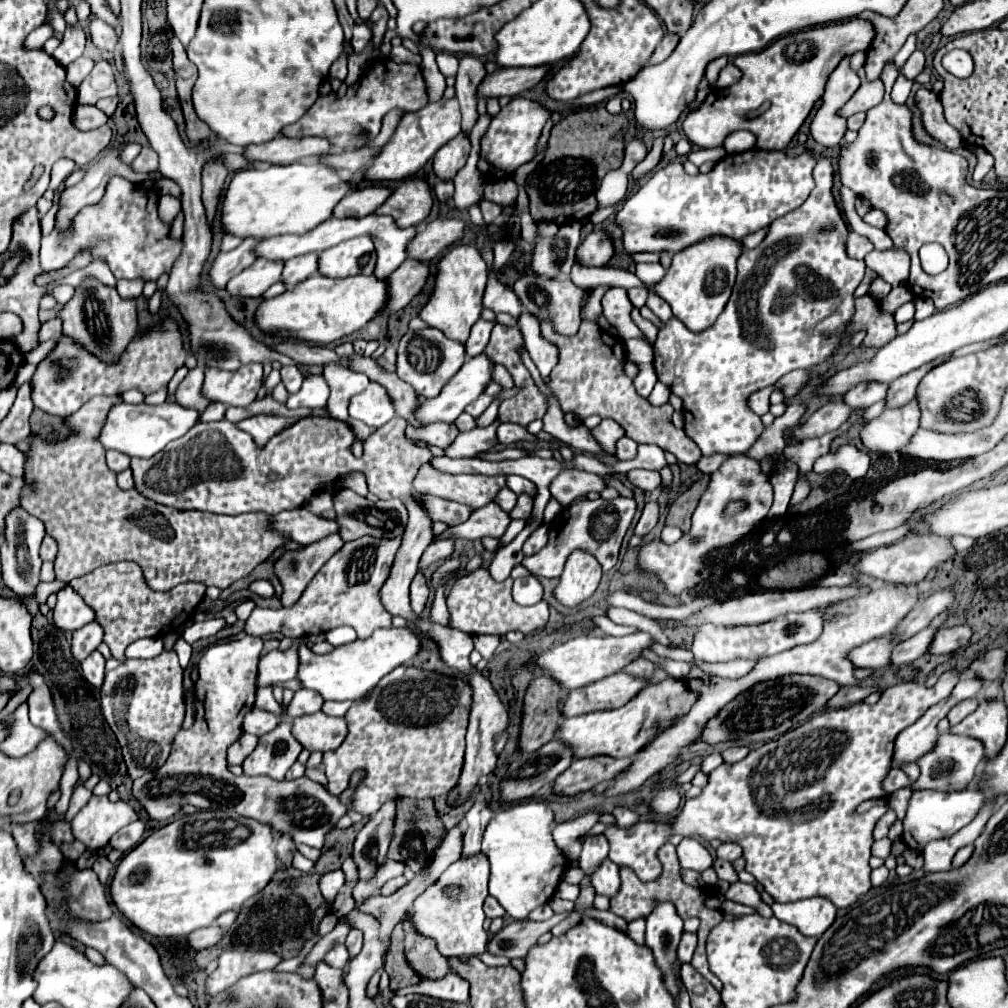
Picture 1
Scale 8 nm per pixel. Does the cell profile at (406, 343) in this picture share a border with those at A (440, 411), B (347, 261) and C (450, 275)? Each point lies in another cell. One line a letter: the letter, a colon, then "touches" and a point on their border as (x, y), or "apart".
A: touches (449, 380)
B: apart
C: touches (446, 335)

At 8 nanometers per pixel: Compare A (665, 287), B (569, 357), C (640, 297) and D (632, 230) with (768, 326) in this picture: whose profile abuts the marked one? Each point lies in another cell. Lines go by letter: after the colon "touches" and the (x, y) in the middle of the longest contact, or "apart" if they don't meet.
A: touches (721, 310)
B: touches (693, 441)
C: apart
D: touches (804, 201)

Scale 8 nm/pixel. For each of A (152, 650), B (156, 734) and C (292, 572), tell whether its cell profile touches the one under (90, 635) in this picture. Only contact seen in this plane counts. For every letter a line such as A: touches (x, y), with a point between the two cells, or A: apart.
A: apart
B: touches (89, 654)
C: apart

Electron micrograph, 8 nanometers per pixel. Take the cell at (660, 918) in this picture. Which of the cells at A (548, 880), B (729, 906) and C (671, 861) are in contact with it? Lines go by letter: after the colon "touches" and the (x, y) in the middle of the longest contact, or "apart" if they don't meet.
A: apart
B: apart
C: touches (672, 904)

